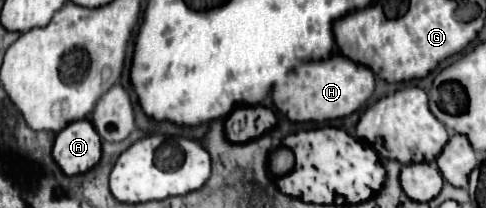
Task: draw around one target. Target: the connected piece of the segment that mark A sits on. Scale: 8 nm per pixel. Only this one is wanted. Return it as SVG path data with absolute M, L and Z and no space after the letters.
M73 121L57 137L53 159L65 175L81 175L101 159L101 137L91 121Z

